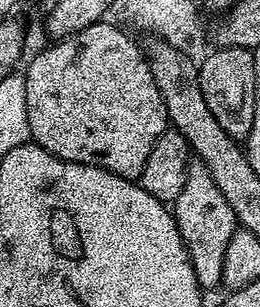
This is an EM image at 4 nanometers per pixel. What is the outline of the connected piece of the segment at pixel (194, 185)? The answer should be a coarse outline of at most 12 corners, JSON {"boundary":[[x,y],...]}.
{"boundary":[[191,160],[173,201],[199,285],[222,285],[240,226],[208,167]]}

